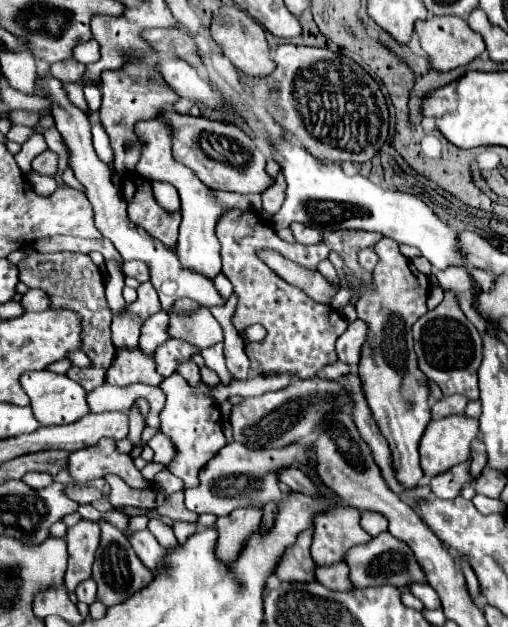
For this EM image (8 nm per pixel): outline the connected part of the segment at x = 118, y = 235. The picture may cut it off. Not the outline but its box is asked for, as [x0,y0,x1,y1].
[35,72,225,312]

